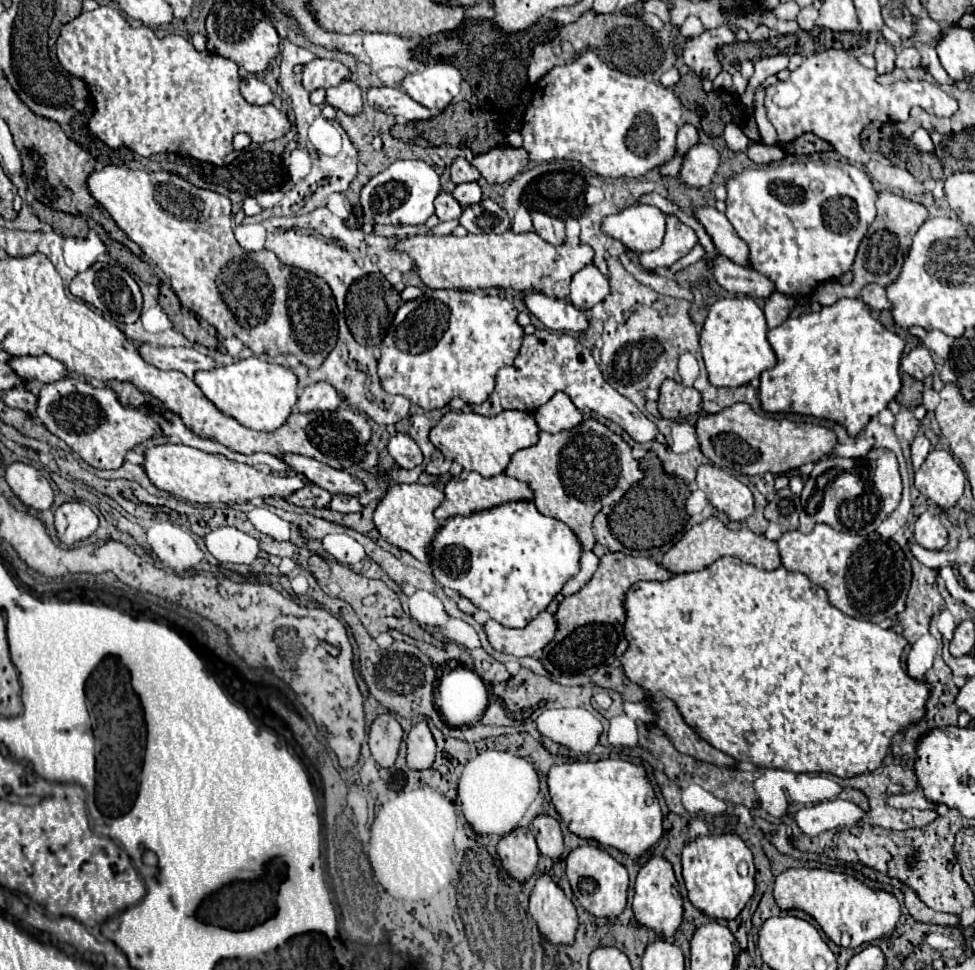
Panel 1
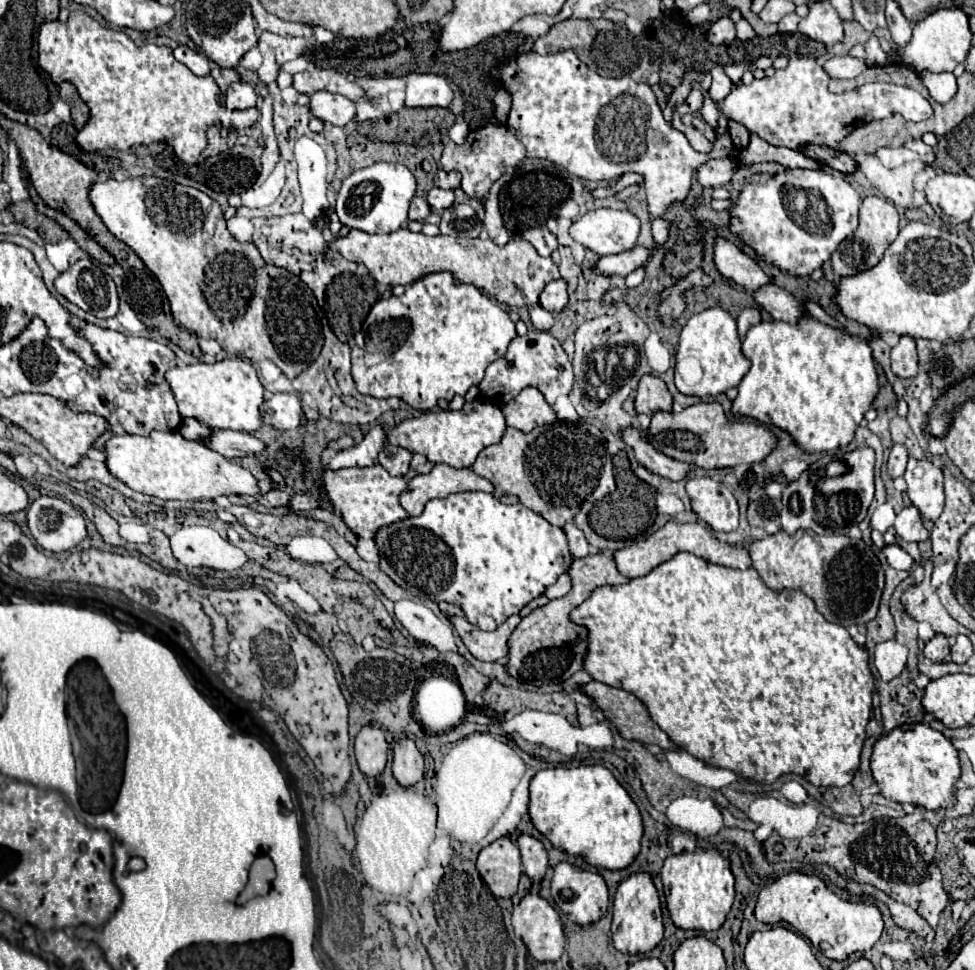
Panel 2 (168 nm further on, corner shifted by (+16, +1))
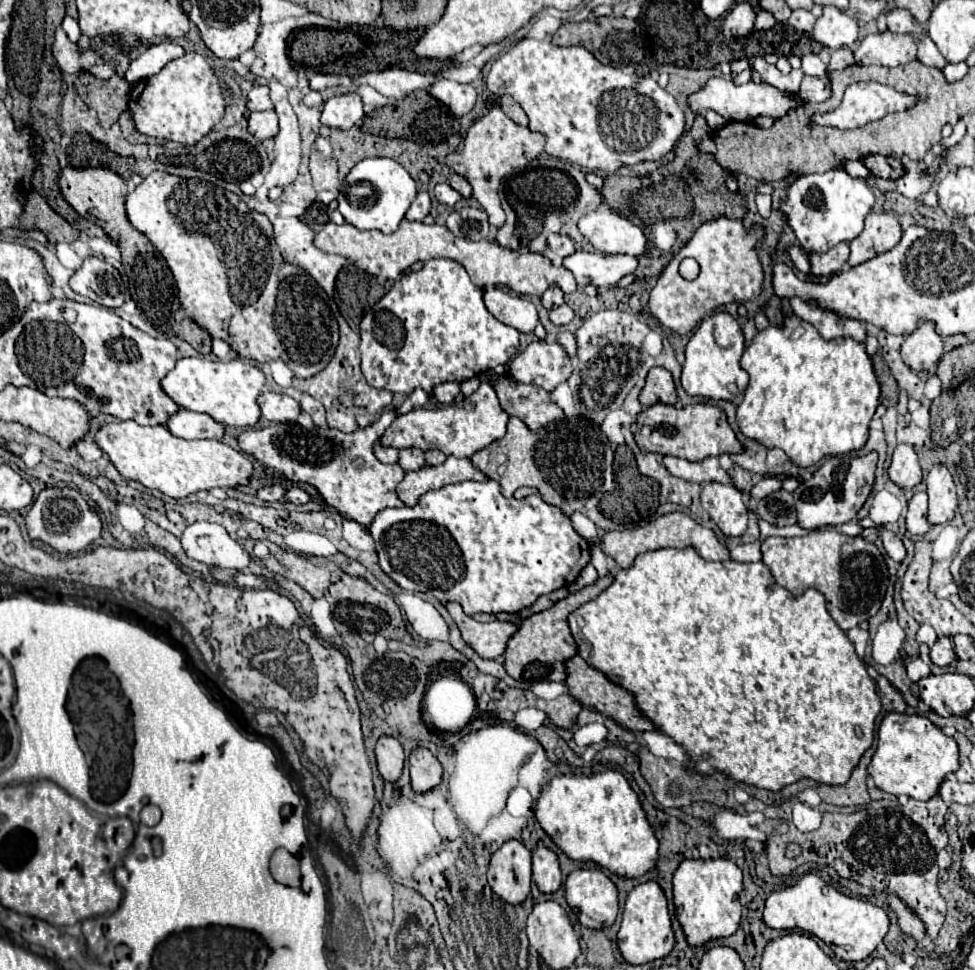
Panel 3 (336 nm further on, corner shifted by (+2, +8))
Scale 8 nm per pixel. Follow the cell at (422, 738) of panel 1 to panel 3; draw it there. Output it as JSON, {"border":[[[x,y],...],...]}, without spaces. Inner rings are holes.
{"border":[[[418,746],[412,750],[412,754],[410,754],[410,778],[412,778],[412,788],[418,794],[428,792],[440,784],[442,766],[428,748]]]}

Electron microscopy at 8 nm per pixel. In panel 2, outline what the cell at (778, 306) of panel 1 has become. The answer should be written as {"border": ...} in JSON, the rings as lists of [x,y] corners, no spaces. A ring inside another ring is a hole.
{"border":[[[754,307],[744,309],[744,311],[738,315],[738,319],[736,319],[738,335],[744,339],[744,335],[748,333],[748,329],[754,327],[754,325],[758,325],[760,321],[762,321],[762,319],[760,319],[760,311],[758,311],[758,309],[754,309]]]}

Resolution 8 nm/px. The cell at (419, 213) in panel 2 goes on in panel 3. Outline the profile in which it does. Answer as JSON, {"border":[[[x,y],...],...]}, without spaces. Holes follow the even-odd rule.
{"border":[[[422,190],[422,192],[418,192],[418,196],[416,196],[416,200],[412,202],[412,206],[408,208],[406,218],[408,218],[408,220],[424,220],[426,214],[430,212],[430,208],[432,208],[430,194],[428,194],[426,190]]]}

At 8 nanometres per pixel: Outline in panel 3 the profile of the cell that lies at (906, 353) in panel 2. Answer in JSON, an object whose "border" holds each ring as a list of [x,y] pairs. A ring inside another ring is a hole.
{"border":[[[924,322],[918,330],[906,336],[902,344],[902,360],[916,372],[926,372],[936,366],[944,352],[942,338],[934,332],[932,322]]]}

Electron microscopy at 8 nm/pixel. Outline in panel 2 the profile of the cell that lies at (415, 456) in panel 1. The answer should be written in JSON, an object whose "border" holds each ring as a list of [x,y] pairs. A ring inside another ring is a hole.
{"border":[[[386,445],[378,457],[378,463],[396,477],[404,477],[410,469],[410,459],[412,453],[406,451],[404,447],[396,447],[396,445]]]}

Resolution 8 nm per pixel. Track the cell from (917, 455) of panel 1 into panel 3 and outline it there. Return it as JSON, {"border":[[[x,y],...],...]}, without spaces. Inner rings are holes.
{"border":[[[898,444],[892,454],[892,464],[888,468],[888,476],[900,488],[914,488],[922,480],[922,470],[918,464],[918,454],[910,444]]]}

